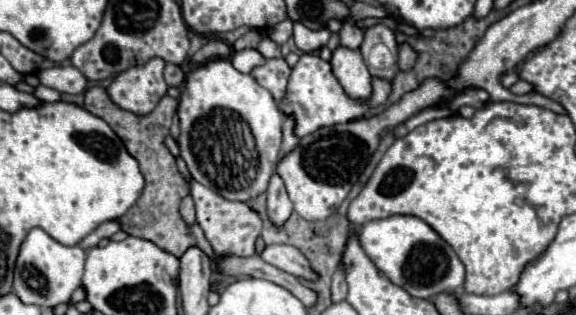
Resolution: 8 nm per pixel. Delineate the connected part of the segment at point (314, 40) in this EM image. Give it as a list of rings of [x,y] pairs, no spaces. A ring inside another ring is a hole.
[[[300,21],[293,22],[293,24],[293,39],[301,52],[313,52],[313,50],[325,46],[327,40],[329,40],[329,36],[331,36],[331,30],[329,28],[313,31]]]

